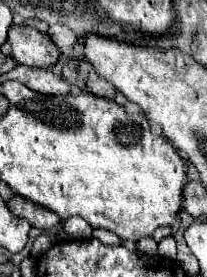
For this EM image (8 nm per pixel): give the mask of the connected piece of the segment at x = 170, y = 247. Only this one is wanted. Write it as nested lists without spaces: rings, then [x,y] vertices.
[[[172,235],[168,236],[167,238],[164,238],[158,244],[158,254],[164,258],[168,258],[171,260],[176,259],[177,244]]]

